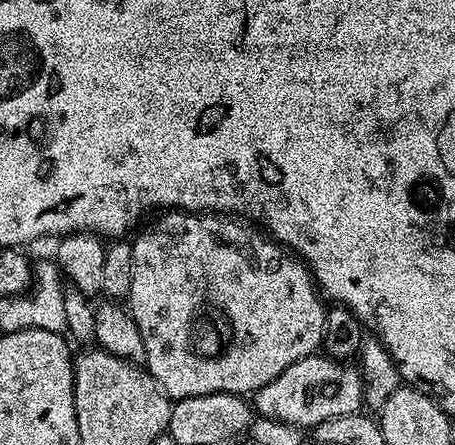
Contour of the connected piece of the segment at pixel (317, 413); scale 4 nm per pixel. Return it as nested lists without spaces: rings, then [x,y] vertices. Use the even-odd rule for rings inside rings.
[[[324,353],[307,355],[302,361],[294,361],[290,369],[282,369],[282,373],[274,377],[274,381],[262,385],[262,389],[254,392],[254,411],[259,418],[282,421],[305,429],[317,427],[322,421],[330,421],[330,417],[346,417],[363,407],[364,382],[360,376],[359,366],[333,359]]]

